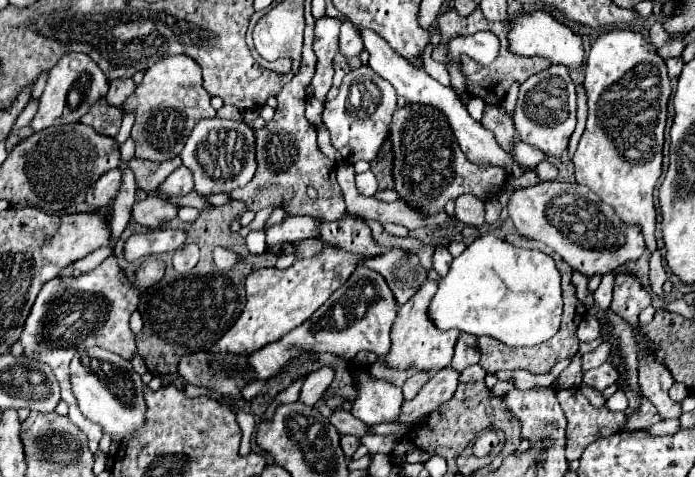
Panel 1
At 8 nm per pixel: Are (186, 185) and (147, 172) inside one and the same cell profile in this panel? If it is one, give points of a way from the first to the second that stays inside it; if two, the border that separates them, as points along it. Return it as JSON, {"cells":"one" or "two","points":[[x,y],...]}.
{"cells":"two","points":[[158,189],[175,169],[182,166]]}

